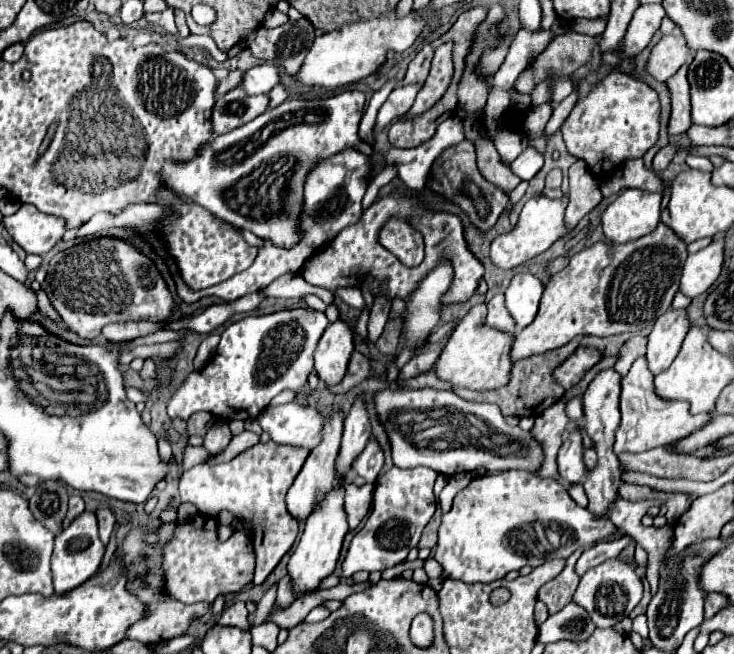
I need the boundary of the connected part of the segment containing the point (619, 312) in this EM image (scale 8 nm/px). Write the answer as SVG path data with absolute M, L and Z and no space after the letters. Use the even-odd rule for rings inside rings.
M659 223L655 231L651 231L649 235L637 241L627 241L621 245L597 241L585 247L583 251L571 255L569 265L563 271L551 275L549 283L545 285L545 293L541 297L541 305L535 321L515 335L511 359L517 361L537 353L559 349L577 335L607 337L607 335L625 333L625 331L639 333L643 329L651 329L653 323L671 307L671 301L679 291L679 277L681 277L685 259L687 259L687 243L679 239L675 231L665 227L663 223Z

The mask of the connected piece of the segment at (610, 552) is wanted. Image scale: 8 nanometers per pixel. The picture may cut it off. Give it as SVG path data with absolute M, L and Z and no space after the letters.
M629 535L617 539L617 541L609 541L609 543L597 543L589 549L583 551L583 555L579 557L577 565L575 565L575 573L577 575L583 575L585 571L589 571L591 567L607 561L607 559L613 559L613 557L619 557L619 553L631 543L633 539Z

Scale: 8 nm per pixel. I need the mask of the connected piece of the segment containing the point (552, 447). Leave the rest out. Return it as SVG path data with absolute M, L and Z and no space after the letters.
M565 403L551 405L549 409L545 409L545 413L541 413L541 417L535 419L531 433L533 437L537 437L537 441L541 441L545 449L545 465L543 469L537 471L539 477L559 479L555 459L563 441L563 433L567 431L567 425L569 425L569 417L565 413Z

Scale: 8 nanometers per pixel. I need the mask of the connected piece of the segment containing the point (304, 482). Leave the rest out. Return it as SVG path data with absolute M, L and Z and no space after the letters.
M333 413L329 415L329 421L325 423L325 429L323 429L323 441L311 451L311 455L307 457L303 469L299 471L295 483L291 485L291 489L287 491L287 497L285 497L285 503L287 503L287 511L297 519L297 521L305 521L315 505L331 491L333 487L333 463L337 459L337 449L339 449L339 441L341 441L341 429L343 429L343 415L341 413Z

